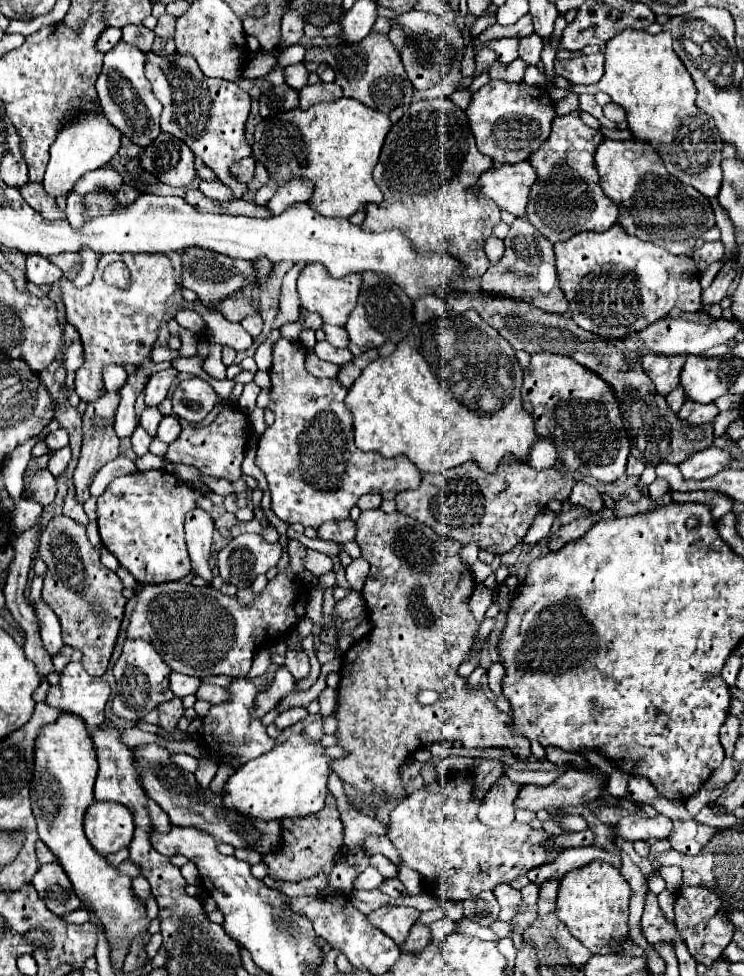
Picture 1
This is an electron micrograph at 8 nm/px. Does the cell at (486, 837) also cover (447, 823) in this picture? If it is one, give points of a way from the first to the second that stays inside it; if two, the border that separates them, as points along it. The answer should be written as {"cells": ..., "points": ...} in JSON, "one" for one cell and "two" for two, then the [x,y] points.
{"cells":"one","points":[[466,827]]}

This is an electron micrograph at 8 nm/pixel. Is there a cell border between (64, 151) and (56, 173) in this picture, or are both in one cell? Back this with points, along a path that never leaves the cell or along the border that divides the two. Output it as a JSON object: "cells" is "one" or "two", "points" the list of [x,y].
{"cells":"one","points":[[64,162]]}

